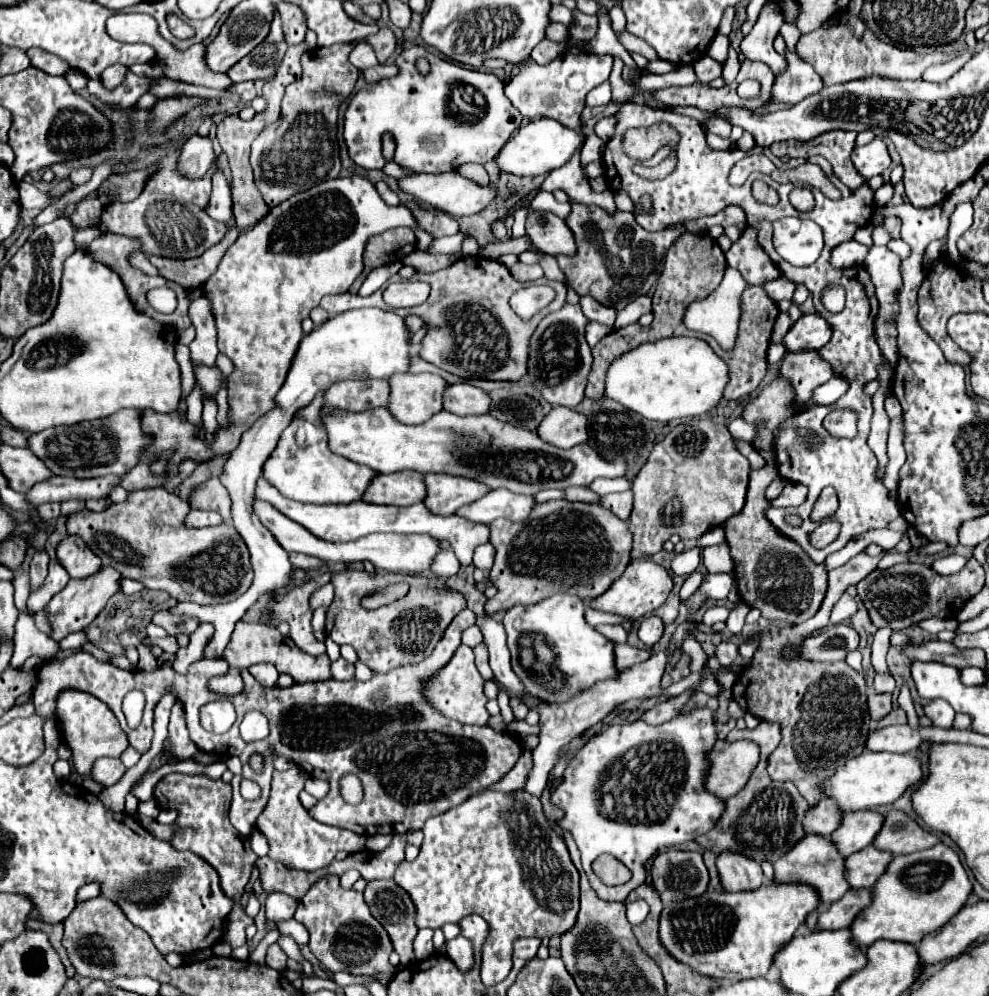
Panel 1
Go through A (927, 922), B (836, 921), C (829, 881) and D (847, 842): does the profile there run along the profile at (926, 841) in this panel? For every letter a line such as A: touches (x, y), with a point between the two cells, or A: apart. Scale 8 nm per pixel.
A: touches (918, 850)
B: apart
C: apart
D: touches (879, 829)

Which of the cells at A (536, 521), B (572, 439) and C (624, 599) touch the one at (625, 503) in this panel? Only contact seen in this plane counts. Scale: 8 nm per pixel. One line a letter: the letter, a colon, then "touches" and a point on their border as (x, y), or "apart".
A: touches (612, 512)
B: apart
C: apart

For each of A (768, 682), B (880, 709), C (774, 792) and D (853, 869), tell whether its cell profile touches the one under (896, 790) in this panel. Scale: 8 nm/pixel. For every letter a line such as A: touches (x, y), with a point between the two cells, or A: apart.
A: touches (836, 768)
B: apart
C: apart
D: apart

